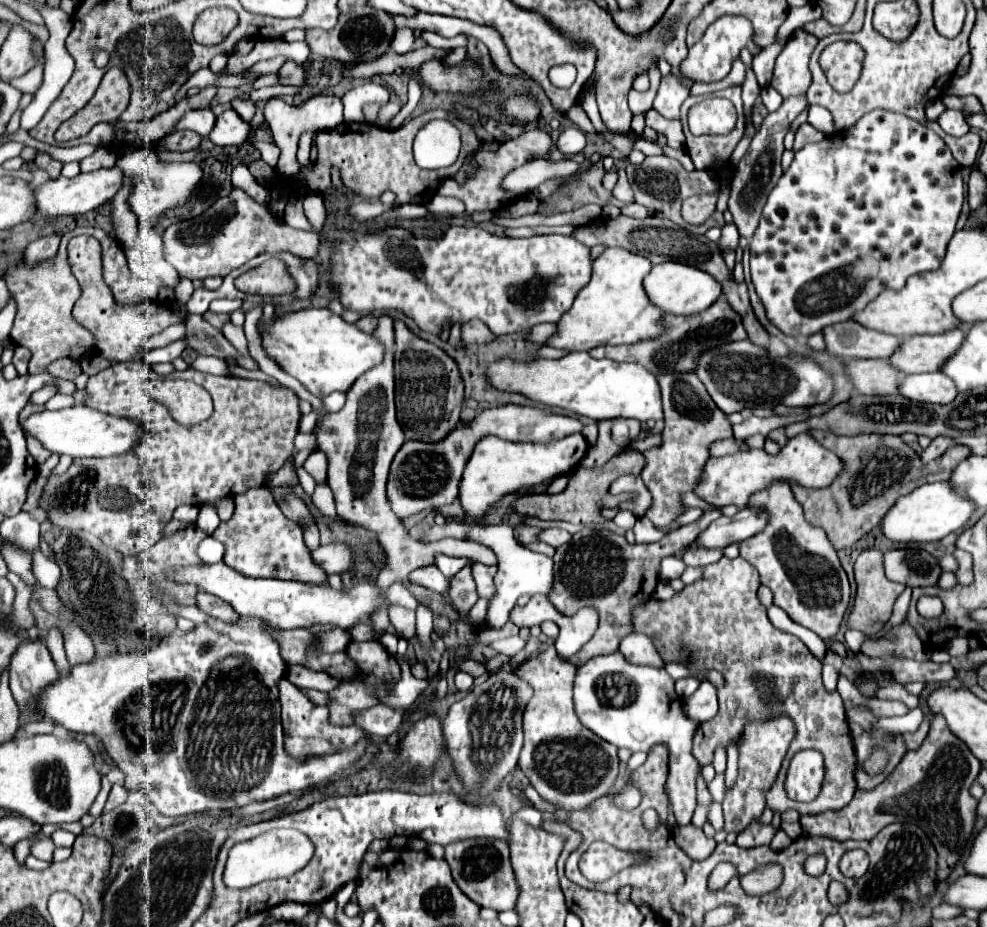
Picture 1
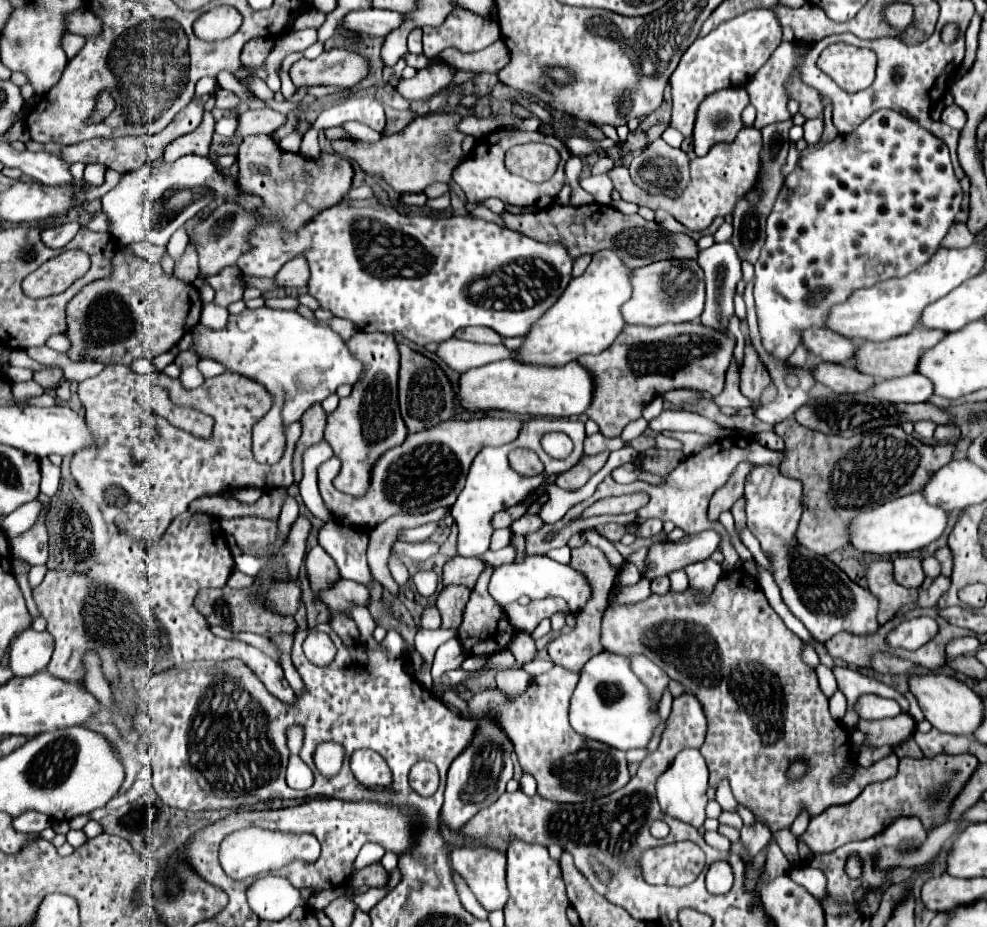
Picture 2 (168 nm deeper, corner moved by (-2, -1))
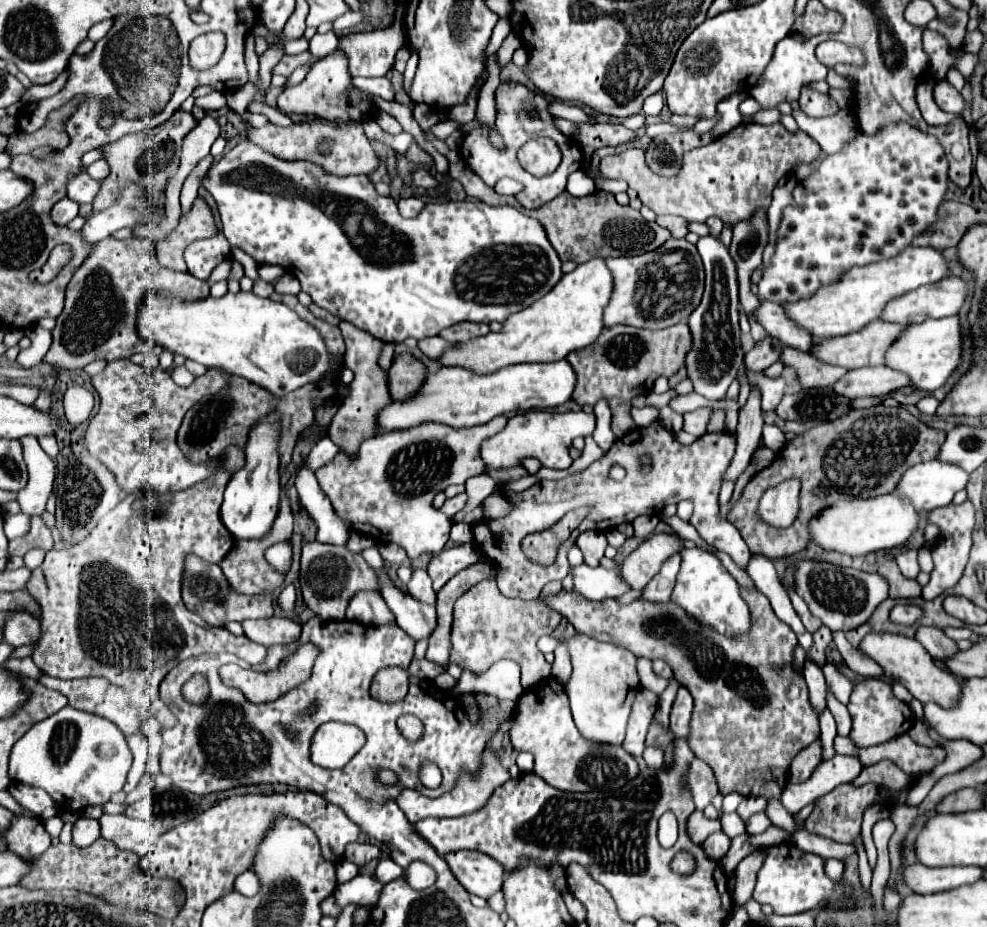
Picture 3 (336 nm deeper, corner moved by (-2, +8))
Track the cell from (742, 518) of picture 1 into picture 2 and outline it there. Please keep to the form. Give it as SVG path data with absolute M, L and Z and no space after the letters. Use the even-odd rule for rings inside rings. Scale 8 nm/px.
M714 530L700 534L686 534L680 542L656 542L648 548L642 576L648 580L668 576L674 570L686 568L688 564L706 560L718 550L720 536Z

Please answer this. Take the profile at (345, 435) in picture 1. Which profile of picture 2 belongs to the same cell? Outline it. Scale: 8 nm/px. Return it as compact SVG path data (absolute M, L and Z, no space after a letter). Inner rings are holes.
M356 332L346 346L358 360L362 360L362 376L354 384L354 392L348 398L340 398L338 408L328 414L324 430L326 442L332 446L334 456L340 458L342 470L334 480L334 486L346 494L362 496L370 484L372 464L390 448L404 442L408 430L398 410L398 348L392 334L382 332Z

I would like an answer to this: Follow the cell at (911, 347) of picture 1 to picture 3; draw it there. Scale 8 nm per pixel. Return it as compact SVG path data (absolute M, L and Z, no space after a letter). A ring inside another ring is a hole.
M874 321L866 325L858 333L850 333L844 337L832 337L816 343L812 355L818 355L824 363L834 363L846 369L858 369L858 367L874 367L874 365L884 365L884 355L886 351L896 343L896 339L902 335L902 331L908 329L908 325L898 325L898 323L888 323L888 321Z

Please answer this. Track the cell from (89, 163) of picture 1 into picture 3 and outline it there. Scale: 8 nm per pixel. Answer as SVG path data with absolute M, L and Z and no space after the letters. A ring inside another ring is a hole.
M98 159L98 161L94 161L92 165L86 167L86 173L88 173L92 179L102 181L102 179L110 173L110 169L108 169L108 163L106 163L104 159Z

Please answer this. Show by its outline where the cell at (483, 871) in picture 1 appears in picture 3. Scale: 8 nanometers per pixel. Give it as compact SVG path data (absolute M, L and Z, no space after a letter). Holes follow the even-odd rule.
M464 849L448 853L444 859L468 893L488 899L500 891L504 881L504 867L490 855Z

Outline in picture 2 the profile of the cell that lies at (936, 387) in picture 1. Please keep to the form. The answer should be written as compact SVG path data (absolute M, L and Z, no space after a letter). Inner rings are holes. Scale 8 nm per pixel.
M910 374L890 380L878 380L874 388L870 388L870 394L878 400L890 400L894 404L898 402L924 402L928 400L934 390L932 382L922 374Z

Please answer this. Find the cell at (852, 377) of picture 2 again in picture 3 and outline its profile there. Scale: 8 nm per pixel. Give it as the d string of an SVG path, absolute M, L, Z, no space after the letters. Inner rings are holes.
M786 347L786 351L782 353L780 361L786 367L794 367L796 369L800 385L804 389L832 387L838 379L842 379L842 375L848 373L848 369L844 369L844 367L822 363L812 353L804 353L804 351L798 351L798 349L792 349L792 347Z

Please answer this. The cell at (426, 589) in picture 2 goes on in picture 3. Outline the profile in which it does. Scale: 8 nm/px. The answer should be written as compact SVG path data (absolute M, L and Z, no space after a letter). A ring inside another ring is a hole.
M504 415L494 417L492 421L476 427L454 429L444 423L422 423L412 429L402 431L388 431L380 433L374 439L368 439L358 449L358 459L350 459L344 453L338 453L332 461L316 471L316 479L322 491L332 501L336 515L348 523L350 529L372 537L376 543L398 543L406 549L408 557L414 561L422 553L440 553L448 539L452 519L446 517L442 511L432 507L434 497L444 491L448 485L466 483L470 477L482 473L482 459L478 455L478 447L482 439L500 433L506 427L508 419Z

